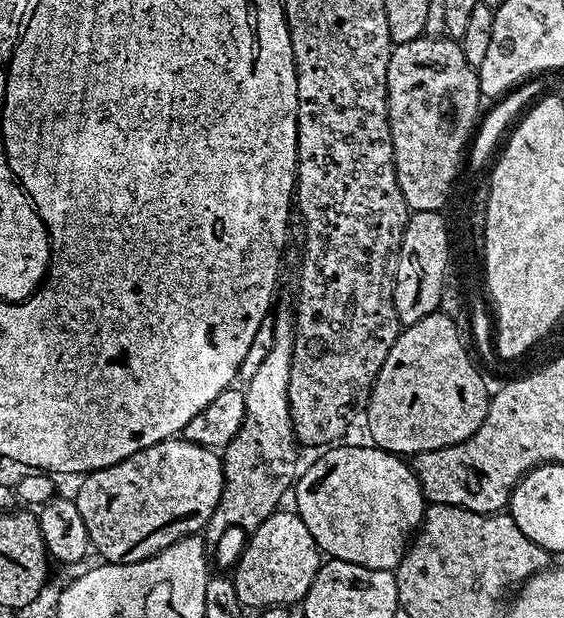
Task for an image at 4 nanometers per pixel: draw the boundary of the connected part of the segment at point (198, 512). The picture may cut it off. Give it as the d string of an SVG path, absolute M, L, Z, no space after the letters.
M180 436L160 441L111 467L97 469L80 478L75 500L83 523L87 523L90 546L102 553L106 562L115 565L139 563L171 547L179 539L200 534L223 495L222 454L215 449L199 447Z

